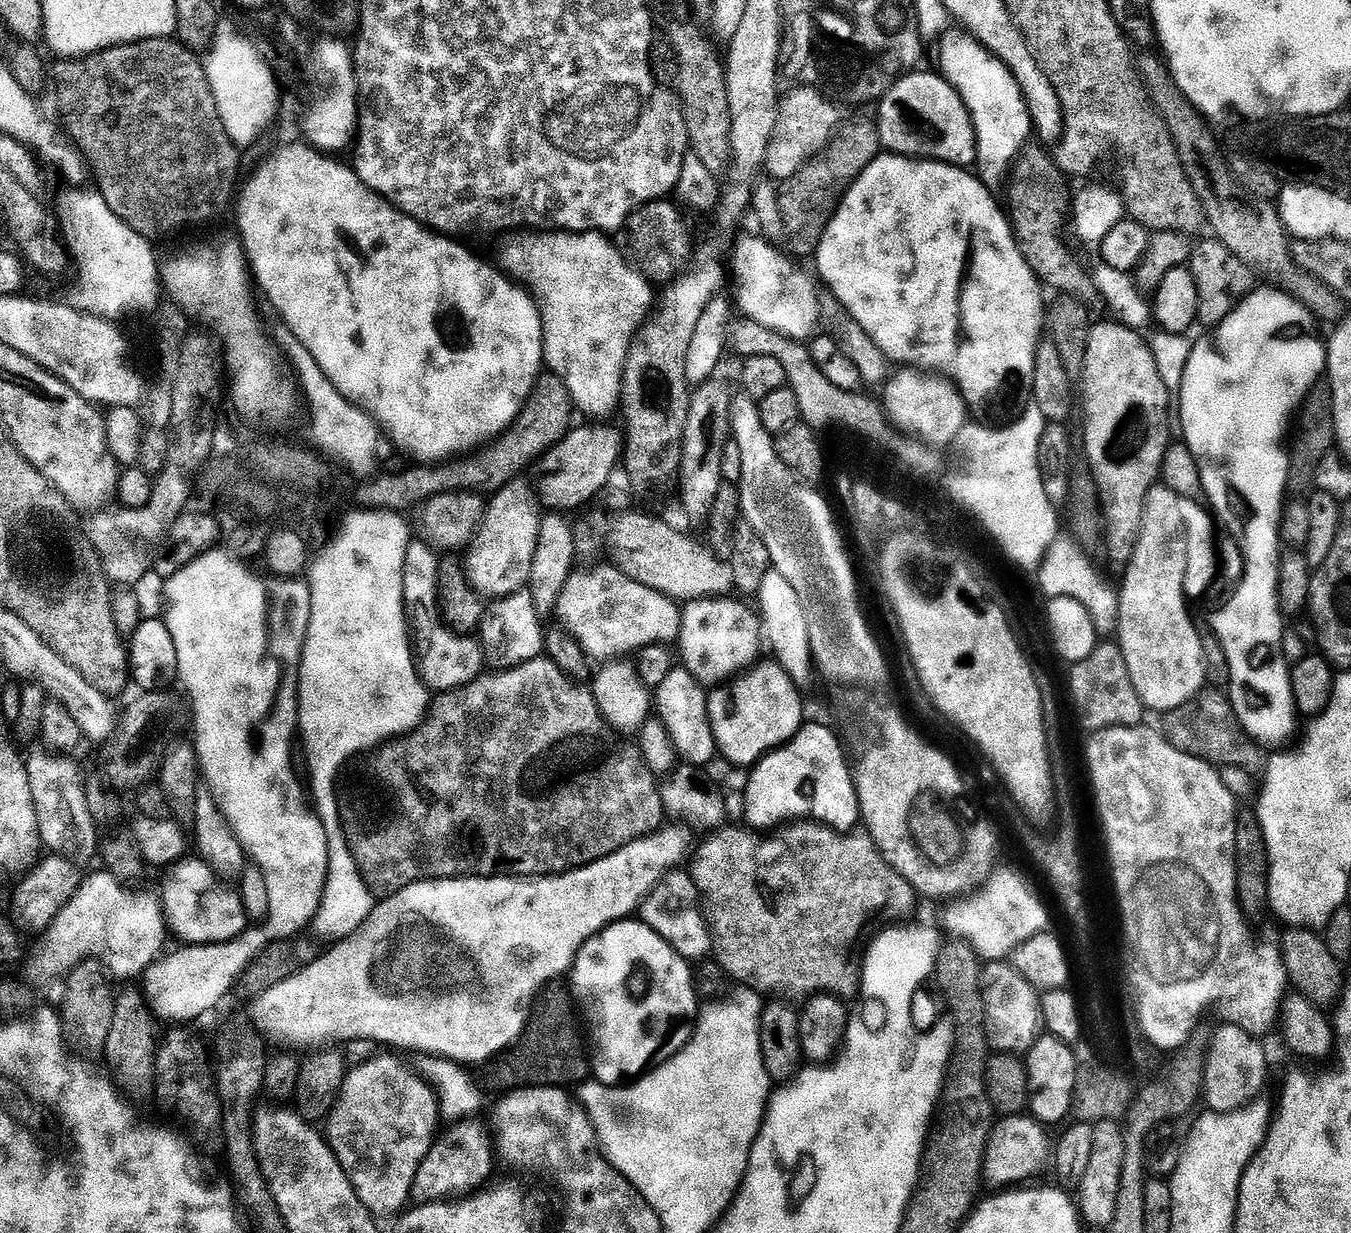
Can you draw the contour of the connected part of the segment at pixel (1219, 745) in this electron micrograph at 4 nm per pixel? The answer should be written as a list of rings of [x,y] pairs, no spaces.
[[[1210,688],[1201,689],[1199,695],[1188,700],[1175,710],[1163,713],[1158,730],[1172,748],[1189,753],[1196,759],[1225,768],[1228,766],[1247,767],[1258,758],[1259,749],[1239,725],[1232,711],[1232,703],[1223,692],[1214,692]]]

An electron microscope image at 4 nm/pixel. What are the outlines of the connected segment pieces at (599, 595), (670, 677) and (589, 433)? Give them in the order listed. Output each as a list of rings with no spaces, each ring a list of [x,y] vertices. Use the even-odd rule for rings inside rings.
[[[592,566],[588,571],[588,622],[565,622],[563,631],[580,643],[592,660],[616,662],[652,645],[679,641],[682,608],[672,597],[634,582],[611,566]]]
[[[678,668],[678,670],[667,671],[663,682],[655,689],[654,708],[670,735],[676,754],[683,763],[702,768],[713,756],[715,758],[718,749],[708,718],[707,691],[695,677],[689,674],[687,669]],[[694,708],[698,710],[698,714],[686,714],[686,710],[690,712]]]
[[[573,427],[534,465],[539,507],[580,508],[590,503],[607,486],[612,471],[621,463],[624,446],[625,437],[612,428]]]

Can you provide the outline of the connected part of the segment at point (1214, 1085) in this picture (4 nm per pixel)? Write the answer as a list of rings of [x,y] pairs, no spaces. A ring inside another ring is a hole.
[[[1228,1030],[1232,1032],[1220,1032],[1212,1040],[1208,1048],[1208,1061],[1202,1064],[1202,1100],[1208,1103],[1207,1107],[1214,1112],[1235,1112],[1243,1108],[1259,1092],[1264,1084],[1264,1075],[1268,1072],[1268,1056],[1257,1037],[1251,1036],[1249,1032],[1239,1030]]]

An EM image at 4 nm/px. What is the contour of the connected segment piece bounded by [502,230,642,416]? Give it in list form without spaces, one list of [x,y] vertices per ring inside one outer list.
[[[540,230],[535,234],[516,234],[512,238],[512,245],[504,252],[502,268],[509,277],[519,281],[536,302],[544,327],[544,364],[547,371],[567,386],[572,403],[579,411],[581,408],[588,416],[608,416],[612,411],[616,412],[621,403],[624,364],[633,340],[630,338],[630,318],[628,326],[616,326],[616,308],[612,310],[612,306],[616,306],[614,298],[624,284],[626,288],[636,288],[636,282],[642,286],[632,274],[632,265],[623,251],[613,241],[612,245],[608,241],[611,239],[602,232]]]

